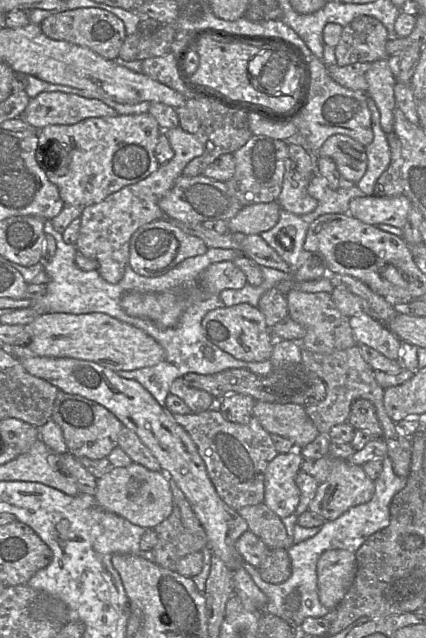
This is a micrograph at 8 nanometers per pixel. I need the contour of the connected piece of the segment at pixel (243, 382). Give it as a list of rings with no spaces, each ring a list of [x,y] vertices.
[[[286,363],[280,367],[274,367],[265,376],[257,375],[245,368],[235,368],[210,375],[188,373],[182,379],[188,386],[206,391],[217,399],[228,394],[238,393],[249,395],[256,401],[279,404],[294,403],[306,407],[319,403],[326,396],[324,381],[302,363]]]

